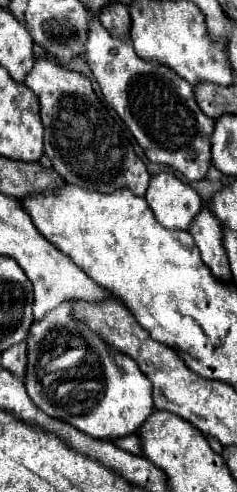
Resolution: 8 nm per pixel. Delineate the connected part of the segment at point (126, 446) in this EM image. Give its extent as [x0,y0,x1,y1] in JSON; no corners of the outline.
[113,435,141,455]

